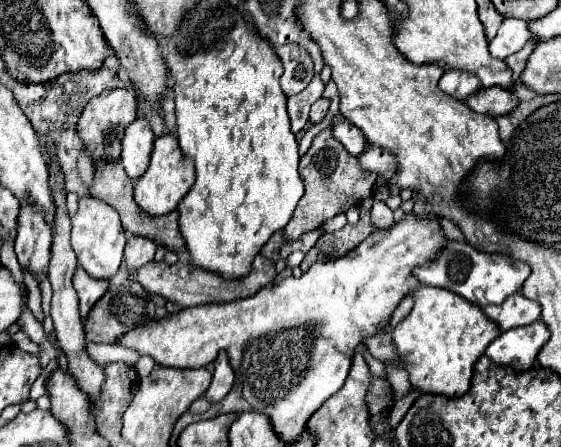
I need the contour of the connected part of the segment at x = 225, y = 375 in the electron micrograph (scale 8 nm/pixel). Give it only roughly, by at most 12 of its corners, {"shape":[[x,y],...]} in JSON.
{"shape":[[228,354],[214,360],[212,384],[206,392],[210,402],[220,402],[234,384]]}

